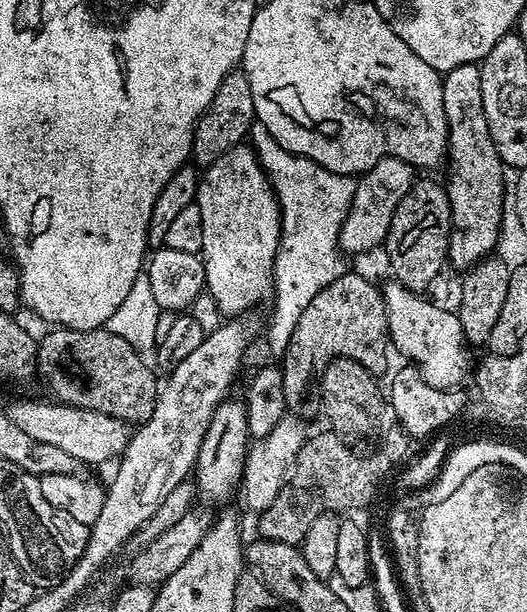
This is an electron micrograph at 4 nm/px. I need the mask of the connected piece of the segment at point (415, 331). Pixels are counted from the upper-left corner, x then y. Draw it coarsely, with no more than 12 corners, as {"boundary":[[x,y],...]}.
{"boundary":[[397,281],[381,288],[389,342],[432,389],[472,363],[453,310]]}

